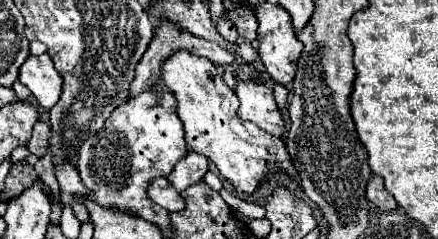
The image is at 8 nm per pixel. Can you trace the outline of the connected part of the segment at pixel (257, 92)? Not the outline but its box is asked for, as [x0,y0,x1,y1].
[237,82,285,136]

